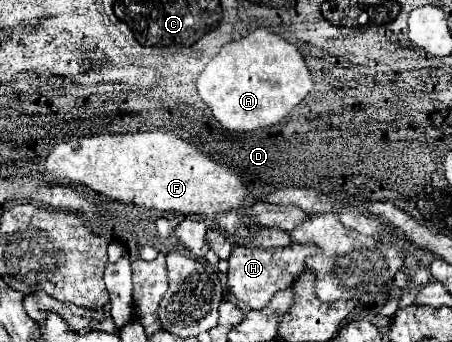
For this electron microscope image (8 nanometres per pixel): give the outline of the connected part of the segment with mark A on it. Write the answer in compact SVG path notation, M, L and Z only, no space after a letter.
M257 28L249 32L247 36L243 36L241 40L225 44L219 50L219 54L201 72L195 86L197 90L187 88L187 94L199 94L201 100L213 110L213 116L221 122L223 128L235 130L235 132L251 132L255 128L279 124L311 92L313 78L305 64L303 54L299 52L295 44L285 42L283 38L279 38L277 34L265 28Z

